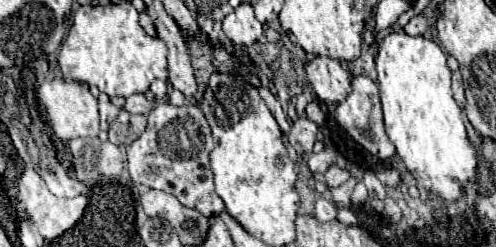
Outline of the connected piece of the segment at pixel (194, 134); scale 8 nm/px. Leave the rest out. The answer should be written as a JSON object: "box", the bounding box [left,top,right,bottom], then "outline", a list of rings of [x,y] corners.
{"box":[127,103,225,217],"outline":[[[161,103],[155,109],[151,109],[149,113],[149,121],[147,121],[147,129],[141,133],[139,139],[135,139],[129,147],[127,147],[127,159],[129,159],[129,175],[135,183],[147,185],[151,189],[161,189],[165,193],[175,195],[185,207],[195,209],[199,213],[203,213],[205,217],[213,217],[219,215],[225,205],[219,199],[219,195],[215,193],[213,187],[213,173],[211,173],[211,165],[209,165],[209,153],[215,147],[213,137],[211,137],[211,129],[209,123],[203,115],[203,111],[197,105],[171,105],[171,103]]]}

